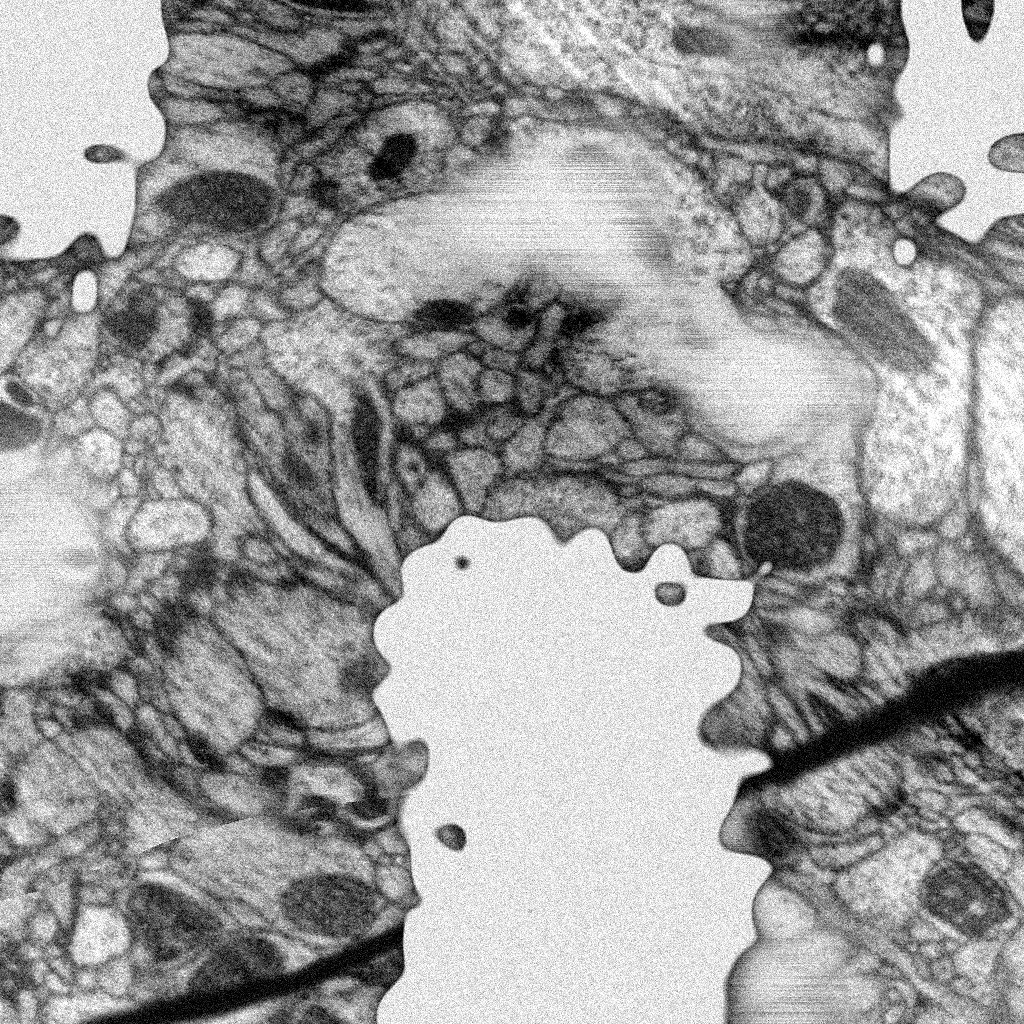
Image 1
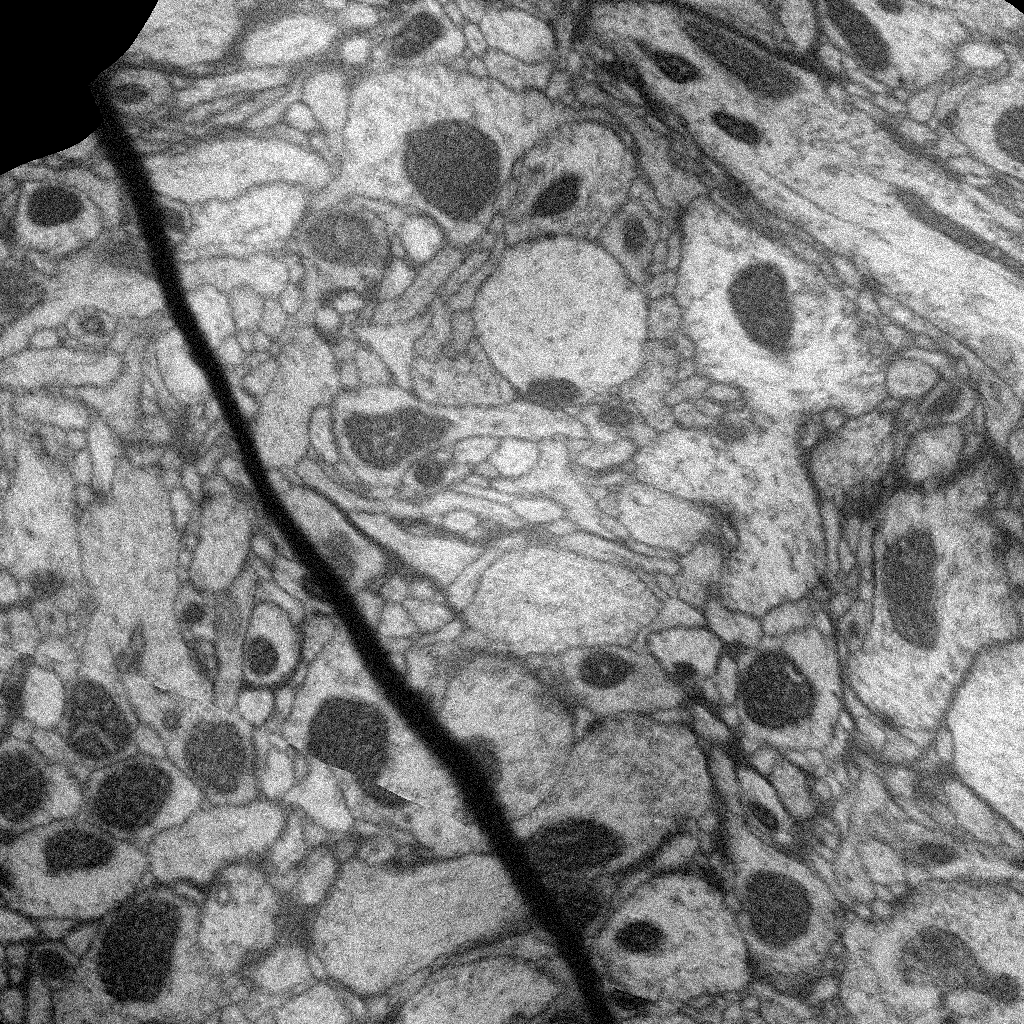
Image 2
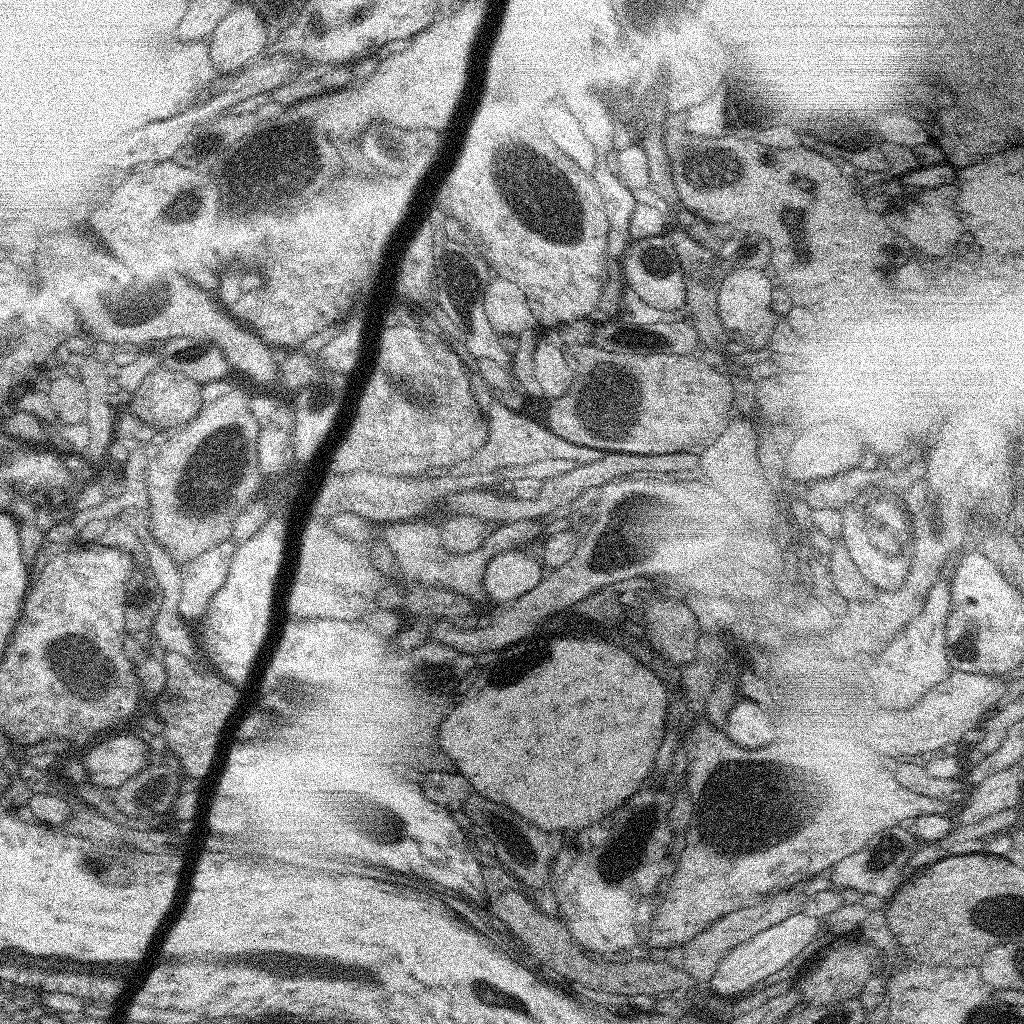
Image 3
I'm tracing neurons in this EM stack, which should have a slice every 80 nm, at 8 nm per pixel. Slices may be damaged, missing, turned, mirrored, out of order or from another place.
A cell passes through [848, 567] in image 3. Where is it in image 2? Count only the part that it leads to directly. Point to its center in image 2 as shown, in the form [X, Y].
[248, 304]

